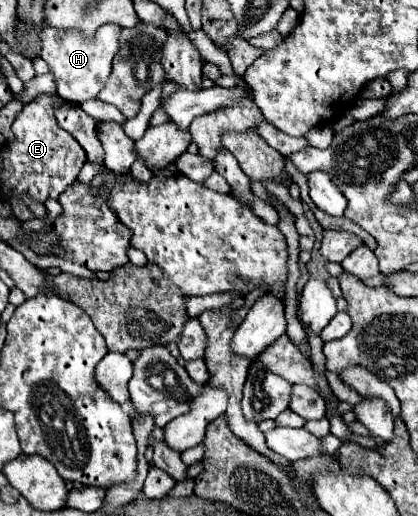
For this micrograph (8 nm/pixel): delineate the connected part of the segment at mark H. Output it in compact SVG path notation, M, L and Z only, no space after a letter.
M106 23L96 31L94 39L87 38L80 31L50 29L40 33L42 39L42 53L40 57L48 63L50 73L56 81L56 93L70 101L70 103L84 103L88 99L94 99L100 89L106 85L106 79L110 75L110 65L114 55L120 51L120 31L122 27L116 23Z

